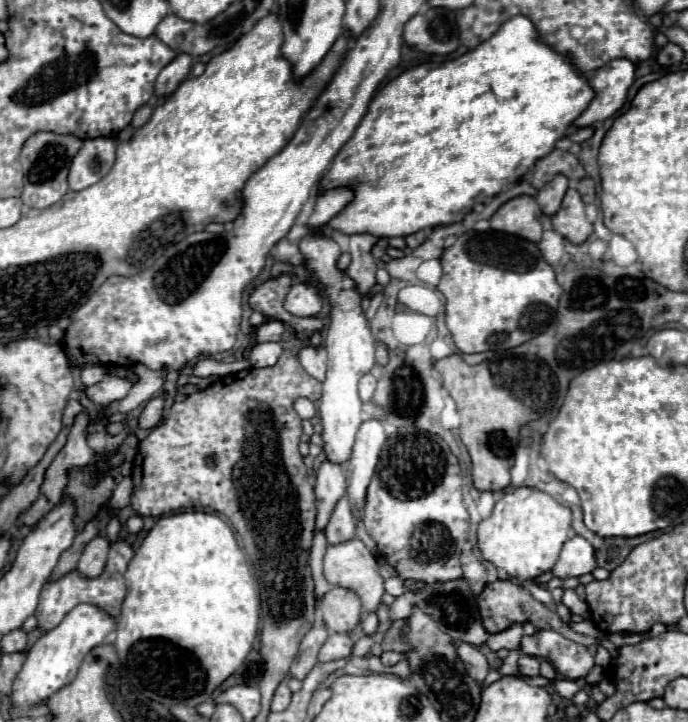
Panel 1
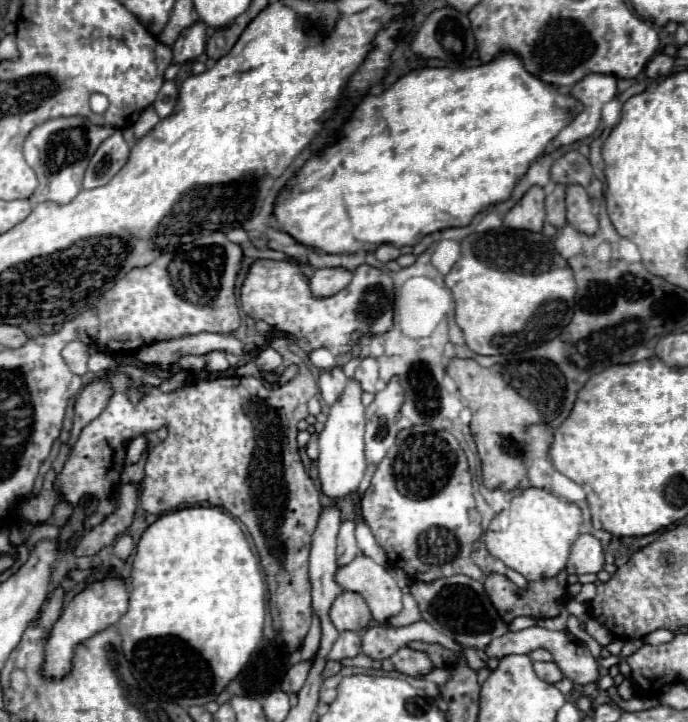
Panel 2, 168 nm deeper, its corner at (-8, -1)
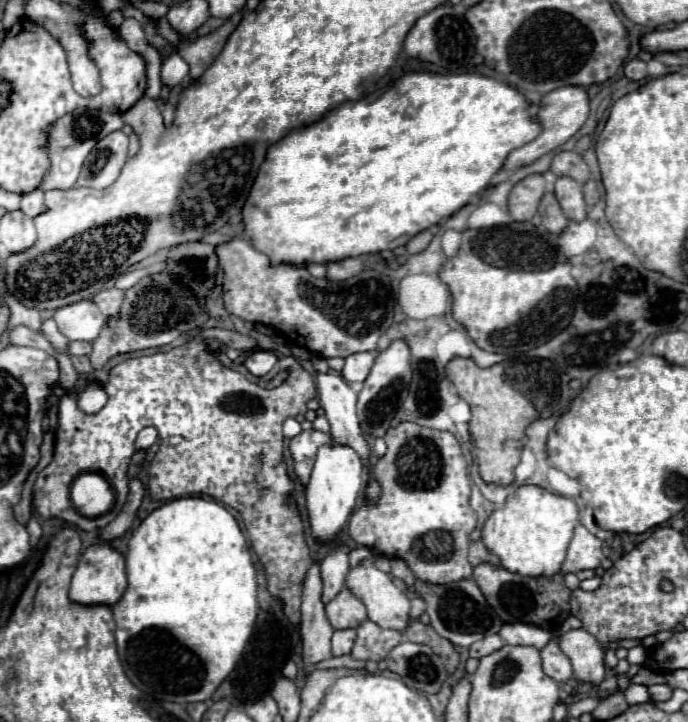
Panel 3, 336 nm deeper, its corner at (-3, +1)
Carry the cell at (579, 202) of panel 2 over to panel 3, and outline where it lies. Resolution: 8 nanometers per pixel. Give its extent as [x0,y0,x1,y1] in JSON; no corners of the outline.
[554,176,586,220]

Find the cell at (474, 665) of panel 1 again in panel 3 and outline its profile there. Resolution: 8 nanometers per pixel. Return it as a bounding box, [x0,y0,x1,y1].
[350,620,402,660]

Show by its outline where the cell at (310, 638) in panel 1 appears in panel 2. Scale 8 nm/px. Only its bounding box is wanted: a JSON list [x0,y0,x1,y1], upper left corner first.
[281,658,313,694]

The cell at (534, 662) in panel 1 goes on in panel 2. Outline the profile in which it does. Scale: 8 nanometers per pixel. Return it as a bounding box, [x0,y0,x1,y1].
[533,662,563,684]

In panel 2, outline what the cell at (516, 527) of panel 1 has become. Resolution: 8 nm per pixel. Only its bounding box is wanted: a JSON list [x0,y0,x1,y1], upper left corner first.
[483,488,581,580]

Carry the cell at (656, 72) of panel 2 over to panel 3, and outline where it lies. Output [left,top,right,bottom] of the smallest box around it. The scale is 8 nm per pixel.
[624,60,648,80]

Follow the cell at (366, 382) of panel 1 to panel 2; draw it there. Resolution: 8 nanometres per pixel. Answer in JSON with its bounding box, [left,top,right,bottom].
[355,358,379,392]

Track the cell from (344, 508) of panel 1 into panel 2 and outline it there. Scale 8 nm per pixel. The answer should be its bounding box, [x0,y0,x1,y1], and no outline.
[337,520,359,566]

